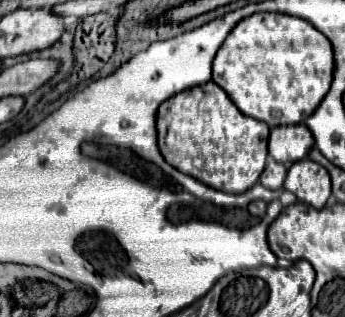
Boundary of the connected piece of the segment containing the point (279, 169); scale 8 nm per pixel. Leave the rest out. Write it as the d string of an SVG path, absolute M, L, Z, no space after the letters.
M269 159L265 171L259 177L259 183L269 187L269 189L281 189L285 175L287 175L287 167L283 163L277 163L277 161Z

